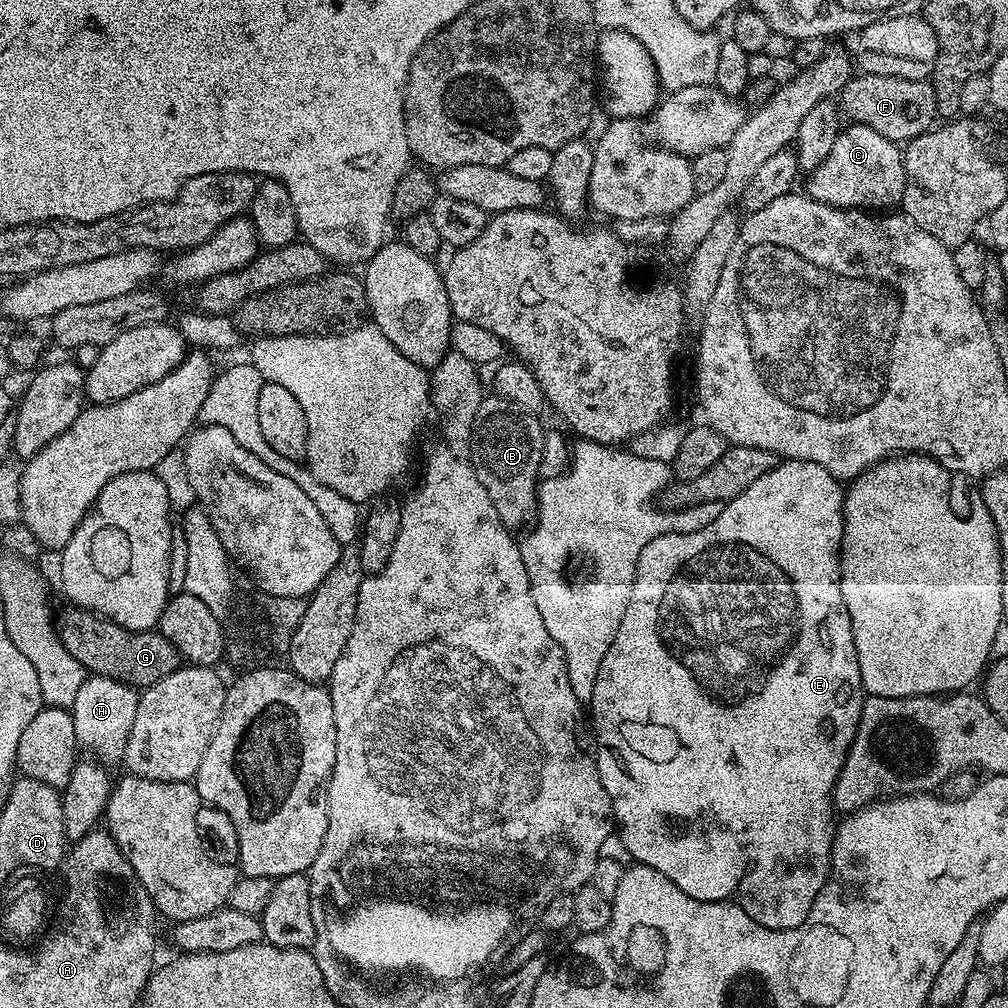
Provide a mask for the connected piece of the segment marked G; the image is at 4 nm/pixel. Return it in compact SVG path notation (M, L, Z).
M68 606L61 616L59 613L58 631L62 646L66 646L71 657L82 662L85 673L122 680L137 690L162 682L162 678L174 674L182 667L180 651L160 631L131 632L84 608Z

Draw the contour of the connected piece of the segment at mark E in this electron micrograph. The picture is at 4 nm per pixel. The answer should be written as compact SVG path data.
M784 460L777 463L774 470L762 474L758 482L753 482L749 488L742 490L738 498L727 501L717 511L716 516L706 526L693 532L671 532L654 538L654 542L646 542L642 546L642 554L638 554L636 577L632 587L630 602L626 602L626 614L622 614L622 626L618 626L618 634L614 634L614 642L610 642L610 650L606 650L606 658L602 658L602 667L598 669L598 682L594 682L594 694L590 701L592 707L591 731L596 735L597 748L594 751L596 769L602 778L602 786L612 803L612 815L615 827L622 842L626 842L626 850L630 850L633 861L645 864L670 878L682 894L690 894L690 898L702 902L727 900L737 895L742 874L750 866L751 860L764 860L764 856L776 856L776 860L784 860L784 868L792 872L792 868L812 868L812 876L816 876L816 889L823 890L828 881L830 861L832 859L832 837L834 835L834 805L832 791L836 785L838 774L846 762L846 754L856 737L858 722L862 714L862 706L866 699L862 674L858 666L858 654L854 650L854 634L850 626L850 614L846 610L846 602L842 602L840 589L840 539L844 533L844 494L841 481L835 480L830 473L822 470L822 466L814 466L814 462L801 460Z

